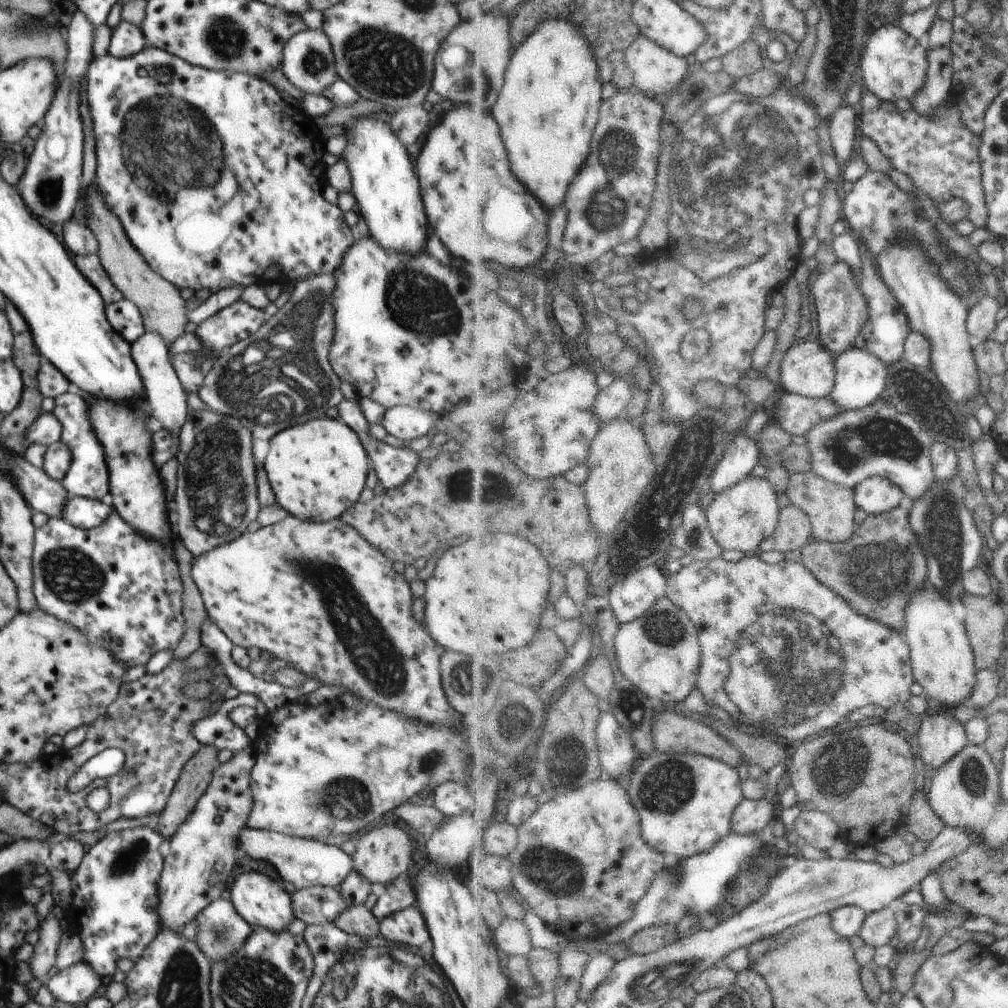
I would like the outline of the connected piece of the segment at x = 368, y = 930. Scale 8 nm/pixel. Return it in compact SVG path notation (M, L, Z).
M365 905L349 906L334 924L347 934L360 936L364 940L375 937L380 932L379 921Z

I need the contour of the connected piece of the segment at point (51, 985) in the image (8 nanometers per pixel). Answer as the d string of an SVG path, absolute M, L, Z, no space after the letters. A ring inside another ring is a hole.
M81 961L57 972L45 983L54 1000L82 1007L107 981L98 976L92 966Z

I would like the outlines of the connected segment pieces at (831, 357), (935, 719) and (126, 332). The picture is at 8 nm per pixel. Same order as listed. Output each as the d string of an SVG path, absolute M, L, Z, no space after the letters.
M818 342L795 345L782 364L782 385L788 393L828 397L837 382L836 356Z
M945 713L923 714L918 730L918 746L927 775L934 775L938 768L952 761L967 742L966 727L956 718Z
M126 299L108 304L106 306L106 316L108 316L108 322L112 324L112 328L126 342L130 342L130 345L145 332L138 308Z

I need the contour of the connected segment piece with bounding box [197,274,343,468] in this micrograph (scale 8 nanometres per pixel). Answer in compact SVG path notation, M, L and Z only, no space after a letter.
M316 274L294 283L290 299L278 313L268 317L266 324L249 339L243 339L230 346L228 352L213 358L212 369L204 376L197 396L213 412L232 416L250 429L254 438L253 458L255 466L263 466L268 455L270 440L276 434L326 417L326 411L343 402L340 392L340 378L333 372L329 362L329 351L334 337L334 306L332 292L336 288L333 274Z

